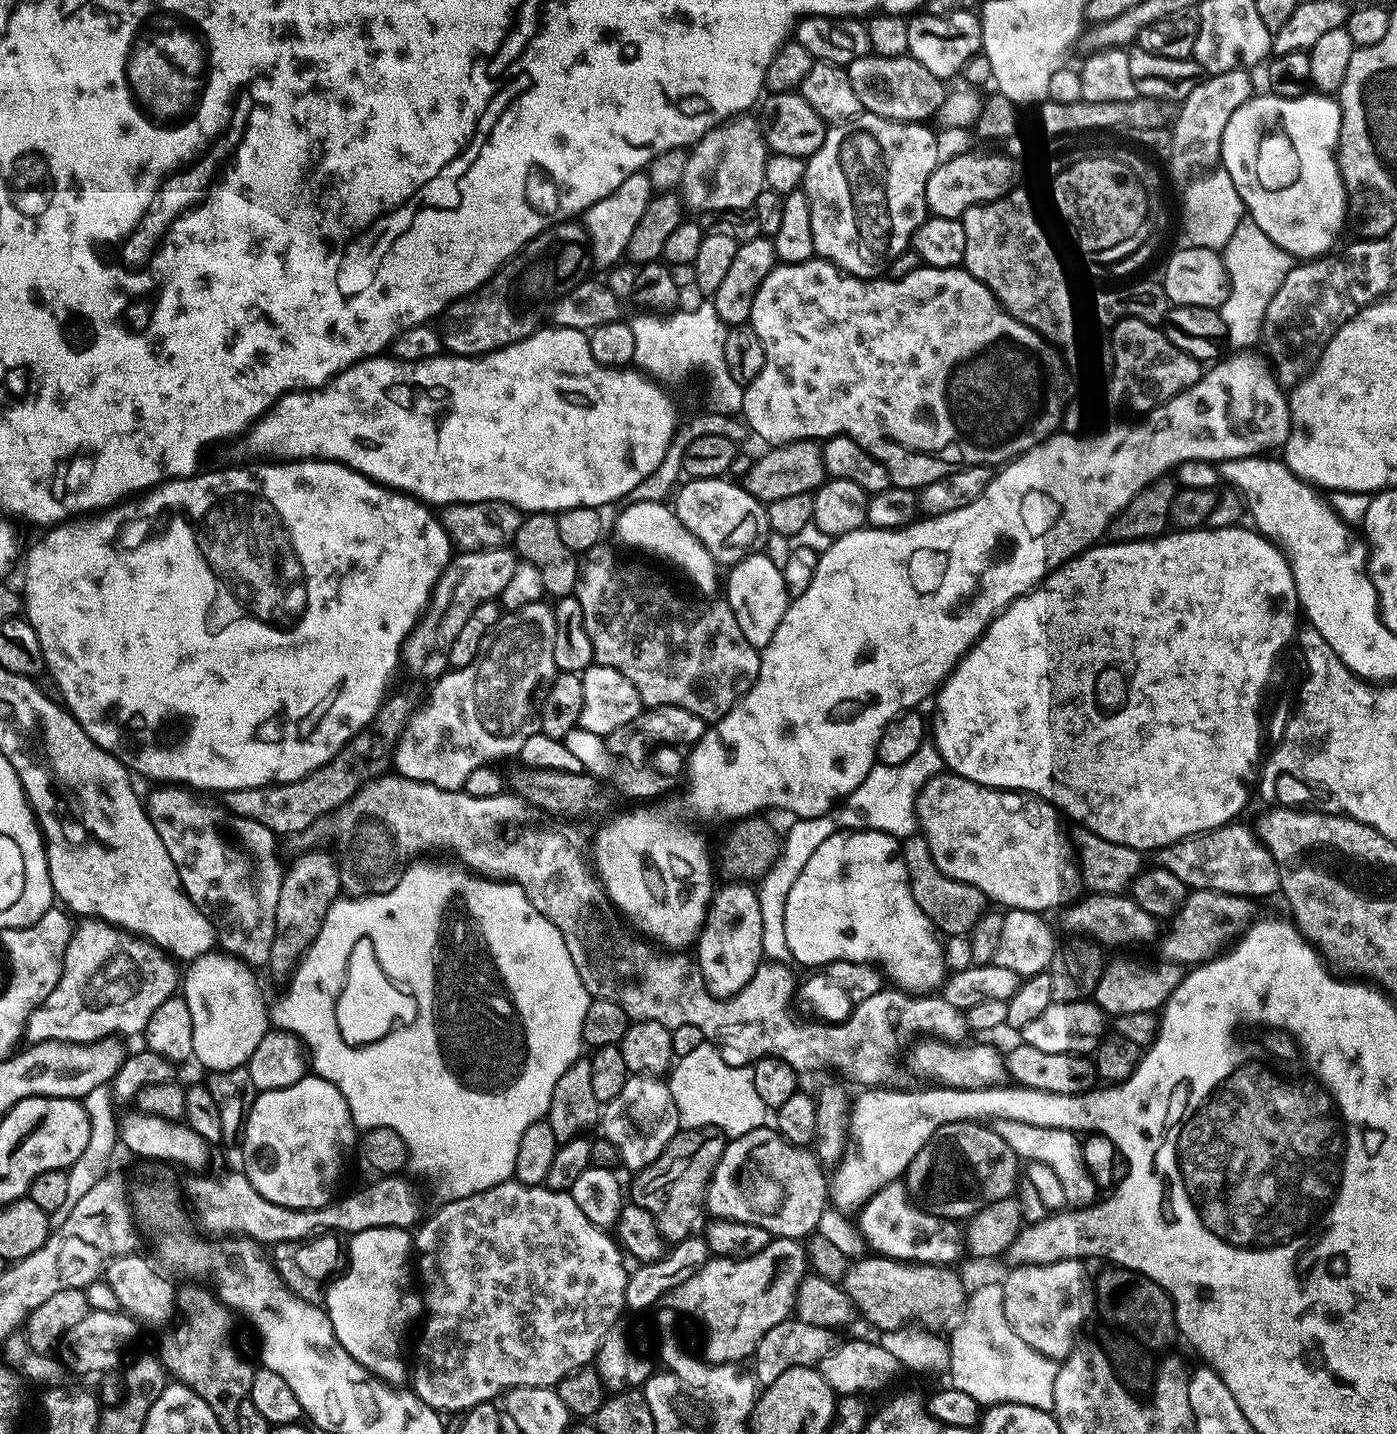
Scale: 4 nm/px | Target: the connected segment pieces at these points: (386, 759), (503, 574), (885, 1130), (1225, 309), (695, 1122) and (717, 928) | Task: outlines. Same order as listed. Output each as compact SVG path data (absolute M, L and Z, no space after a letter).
M389 695L371 724L349 740L339 754L330 758L330 762L326 762L318 770L294 782L267 784L265 788L243 788L223 793L222 803L242 818L262 822L262 826L275 832L277 837L284 838L294 835L295 832L302 832L326 812L330 814L340 808L363 784L389 771L396 742L413 711L414 704L406 697Z
M508 546L453 555L432 588L432 597L428 600L423 616L417 620L412 632L404 640L402 668L412 676L421 676L427 682L443 676L448 668L448 651L454 638L458 638L462 626L466 626L470 614L474 614L474 610L482 606L482 602L502 596L507 582L516 572L517 563L515 551Z
M872 1086L860 1097L853 1099L848 1114L848 1130L844 1152L841 1153L835 1165L836 1173L830 1176L830 1204L833 1209L845 1214L855 1213L864 1207L864 1204L882 1186L895 1184L908 1171L908 1163L926 1146L926 1142L942 1126L959 1120L984 1122L989 1118L1000 1120L1018 1120L1030 1122L1034 1125L1050 1125L1052 1128L1068 1126L1068 1112L1066 1112L1066 1098L1054 1098L1052 1093L1021 1088L1019 1086L1001 1086L998 1088L950 1088L947 1086L932 1086L921 1092L891 1092L888 1086Z
M1250 218L1242 220L1222 249L1224 264L1227 266L1232 289L1226 302L1218 310L1218 316L1224 319L1224 328L1228 331L1228 344L1232 350L1248 350L1266 328L1268 307L1278 294L1286 274L1290 274L1294 257L1278 246Z
M706 1042L698 1046L698 1050L690 1050L690 1054L679 1057L670 1069L666 1083L674 1098L674 1106L678 1106L678 1118L681 1129L686 1128L719 1128L725 1137L735 1138L755 1128L765 1127L770 1109L758 1098L758 1089L754 1086L754 1074L751 1067L739 1068L730 1066L720 1056L715 1044Z
M728 882L725 885L725 888L715 889L704 926L694 945L694 959L700 965L704 985L719 1000L738 994L738 990L754 978L765 959L764 912L760 909L759 894L748 882Z

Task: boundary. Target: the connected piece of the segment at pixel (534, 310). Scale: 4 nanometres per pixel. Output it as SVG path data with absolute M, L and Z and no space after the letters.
M565 222L547 228L483 286L440 313L438 331L443 351L454 356L484 356L534 334L545 323L552 305L585 280L588 268L590 249L583 223Z

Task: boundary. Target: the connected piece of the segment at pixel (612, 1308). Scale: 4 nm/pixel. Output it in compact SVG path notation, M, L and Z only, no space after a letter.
M510 1179L490 1190L441 1203L439 1207L440 1209L421 1226L420 1233L417 1231L414 1236L414 1248L418 1253L418 1280L419 1283L420 1280L424 1283L422 1304L426 1309L426 1316L428 1312L428 1321L424 1324L420 1345L416 1348L416 1365L413 1368L411 1365L410 1368L410 1388L416 1397L441 1414L460 1414L479 1404L495 1401L495 1396L499 1397L502 1390L551 1388L559 1384L565 1374L591 1365L608 1331L617 1327L619 1320L616 1319L622 1314L625 1315L624 1294L629 1269L624 1268L626 1258L617 1241L605 1229L594 1226L594 1222L590 1222L590 1218L586 1218L586 1214L578 1210L578 1202L574 1202L572 1193L555 1192L534 1184L517 1184L515 1179Z

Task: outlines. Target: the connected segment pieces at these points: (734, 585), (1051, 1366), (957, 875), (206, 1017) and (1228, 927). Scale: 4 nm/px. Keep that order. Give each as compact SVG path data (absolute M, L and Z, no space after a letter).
M764 555L747 556L727 569L727 604L730 610L734 610L734 618L738 618L738 630L746 634L746 642L750 642L750 646L757 650L763 650L772 641L774 630L778 630L778 622L782 622L790 603L781 565Z
M988 1282L971 1289L951 1328L947 1369L951 1387L969 1394L983 1407L1014 1404L1051 1411L1057 1363L1038 1355L1006 1322L1003 1283Z
M942 770L937 776L927 780L918 795L916 795L915 814L919 831L926 838L928 849L934 858L934 866L938 866L938 870L942 874L946 874L958 882L966 882L978 890L982 890L985 901L992 903L993 900L996 903L993 905L999 906L1001 909L1011 910L1017 908L1018 910L1030 910L1031 912L1048 914L1051 908L1057 908L1057 910L1063 909L1081 895L1082 881L1080 878L1080 866L1077 857L1074 855L1074 848L1070 843L1069 833L1067 831L1065 833L1060 832L1061 813L1054 805L1047 804L1039 796L1034 796L1026 792L1017 792L1007 788L987 788L978 782L970 782L970 778L962 778L957 772Z
M213 950L191 961L187 968L188 973L182 976L182 995L194 1002L195 1063L208 1068L209 1073L245 1067L270 1029L270 1008L264 1005L264 992L252 973L253 965L229 952Z
M1208 888L1193 889L1171 919L1172 926L1163 937L1163 957L1182 966L1196 966L1215 959L1251 927L1256 912L1254 904L1251 897L1228 895Z

